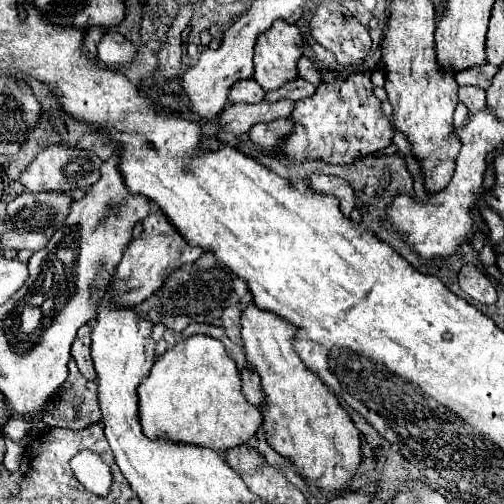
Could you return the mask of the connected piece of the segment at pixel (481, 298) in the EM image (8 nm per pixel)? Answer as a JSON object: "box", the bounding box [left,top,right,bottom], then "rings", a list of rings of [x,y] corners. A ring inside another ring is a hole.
{"box":[458,264,496,304],"rings":[[[466,264],[458,272],[460,288],[480,304],[494,304],[496,302],[496,288],[490,278],[478,268],[478,264]]]}

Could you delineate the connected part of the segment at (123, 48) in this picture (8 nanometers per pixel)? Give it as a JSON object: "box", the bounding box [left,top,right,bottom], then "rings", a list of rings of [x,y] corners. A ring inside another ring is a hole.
{"box":[98,30,134,64],"rings":[[[116,30],[104,34],[104,38],[98,44],[98,60],[106,64],[126,64],[134,56],[134,46],[124,36],[120,36]]]}

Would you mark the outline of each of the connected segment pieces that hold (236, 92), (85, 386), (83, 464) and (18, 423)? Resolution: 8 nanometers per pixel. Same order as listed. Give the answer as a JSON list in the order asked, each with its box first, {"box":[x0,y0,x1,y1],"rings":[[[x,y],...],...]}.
[{"box":[228,78,266,104],"rings":[[[248,78],[248,80],[238,80],[238,82],[230,88],[228,100],[230,100],[232,104],[236,104],[236,102],[256,104],[256,102],[264,100],[264,94],[266,94],[266,92],[264,92],[252,78]]]},{"box":[42,360,100,430],"rings":[[[74,360],[68,364],[70,376],[60,386],[60,392],[56,392],[44,406],[42,410],[42,420],[46,426],[60,426],[60,428],[70,428],[70,430],[82,430],[94,422],[100,422],[100,406],[98,406],[98,386],[96,382],[86,380],[80,370],[76,368]]]},{"box":[72,450,112,496],"rings":[[[82,450],[72,458],[72,470],[78,482],[96,496],[108,496],[112,488],[112,472],[108,464],[92,450]]]},{"box":[4,418,34,442],"rings":[[[32,418],[32,420],[8,420],[8,422],[4,424],[4,432],[6,432],[14,442],[20,442],[32,428],[34,428],[34,418]]]}]

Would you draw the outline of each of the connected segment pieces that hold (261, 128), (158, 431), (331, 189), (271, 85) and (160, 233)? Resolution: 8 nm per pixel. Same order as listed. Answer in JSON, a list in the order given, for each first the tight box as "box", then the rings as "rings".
[{"box":[248,118,292,148],"rings":[[[278,118],[272,122],[264,122],[264,124],[256,124],[250,128],[248,136],[254,144],[262,146],[262,148],[274,148],[276,142],[280,142],[290,130],[292,130],[292,120],[288,118]]]},{"box":[138,334,262,454],"rings":[[[196,334],[190,336],[184,342],[178,342],[174,348],[170,348],[166,354],[162,354],[146,380],[138,386],[138,406],[140,406],[140,424],[148,438],[158,440],[164,438],[168,442],[176,444],[190,444],[190,446],[204,446],[210,450],[216,450],[218,454],[226,454],[228,450],[242,446],[246,440],[254,436],[254,432],[262,424],[262,412],[248,404],[246,398],[240,392],[240,378],[236,364],[226,356],[224,344],[204,336]]]},{"box":[310,174,354,216],"rings":[[[312,174],[310,176],[310,188],[314,190],[314,194],[328,194],[328,196],[338,198],[342,214],[350,216],[350,212],[354,208],[354,192],[346,180],[336,178],[336,176]]]},{"box":[252,20,302,90],"rings":[[[276,20],[254,46],[252,78],[266,90],[276,90],[296,78],[296,60],[302,56],[302,36],[298,26]]]},{"box":[112,210,204,306],"rings":[[[162,210],[150,212],[148,218],[142,220],[142,226],[142,234],[136,240],[130,240],[130,244],[126,246],[112,282],[114,300],[124,306],[138,306],[140,302],[148,300],[174,270],[188,262],[196,262],[196,258],[200,258],[204,252],[200,246],[190,246],[182,238],[182,234],[170,224]]]}]

